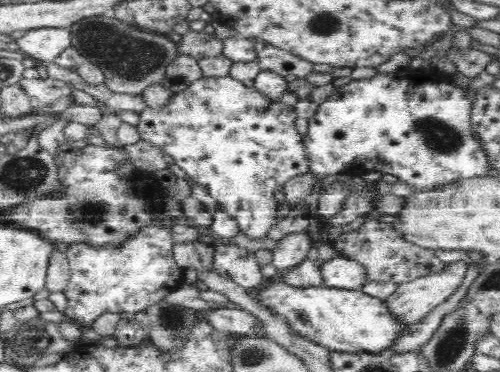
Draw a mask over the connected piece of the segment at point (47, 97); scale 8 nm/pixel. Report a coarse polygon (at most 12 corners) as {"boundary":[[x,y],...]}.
{"boundary":[[19,78],[19,87],[29,96],[32,108],[48,106],[70,96],[65,80]]}

